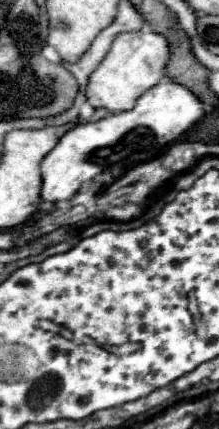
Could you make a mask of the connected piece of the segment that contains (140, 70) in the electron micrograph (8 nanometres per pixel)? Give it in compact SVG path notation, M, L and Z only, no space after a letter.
M127 32L115 36L109 54L101 60L95 72L89 76L85 96L95 108L109 112L123 112L135 106L135 100L153 88L165 76L165 64L169 60L169 44L155 32Z

